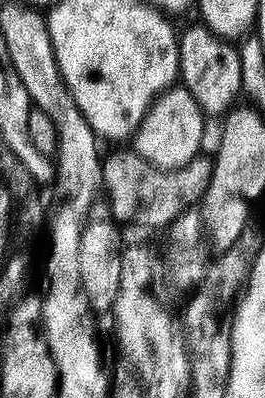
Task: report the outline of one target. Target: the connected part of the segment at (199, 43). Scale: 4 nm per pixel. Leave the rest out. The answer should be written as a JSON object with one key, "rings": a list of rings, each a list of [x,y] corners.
{"rings":[[[194,23],[190,29],[180,30],[177,39],[177,71],[180,84],[189,93],[193,104],[210,118],[220,118],[234,108],[241,90],[240,55],[226,40],[220,39],[209,29]]]}

